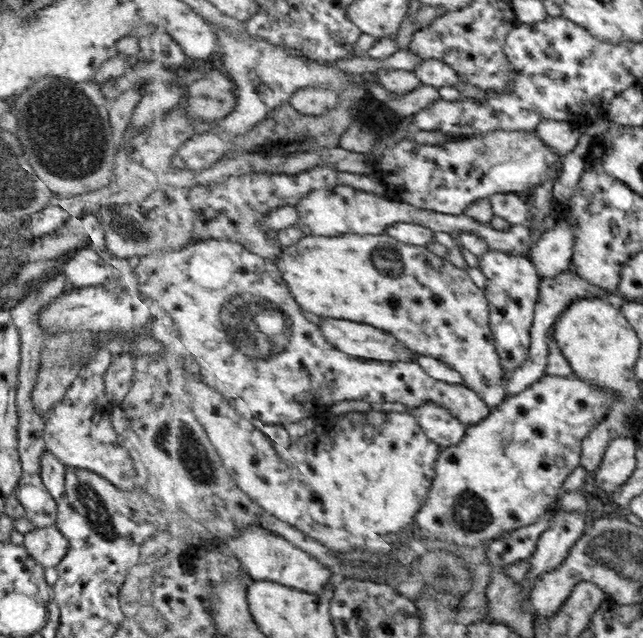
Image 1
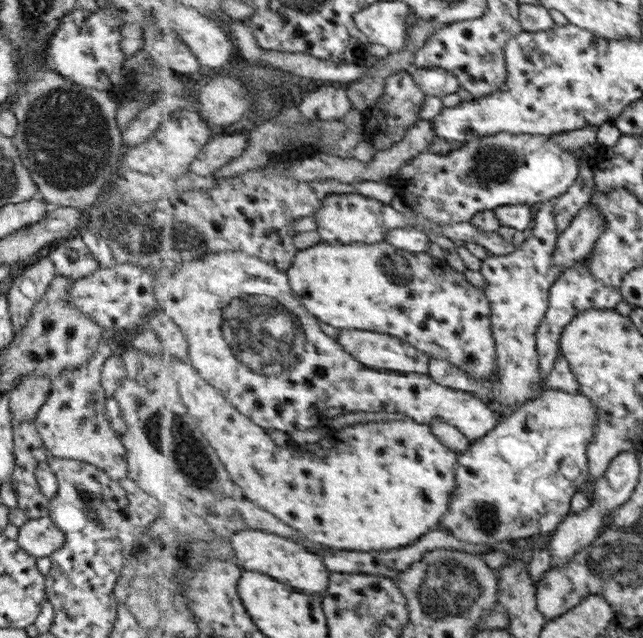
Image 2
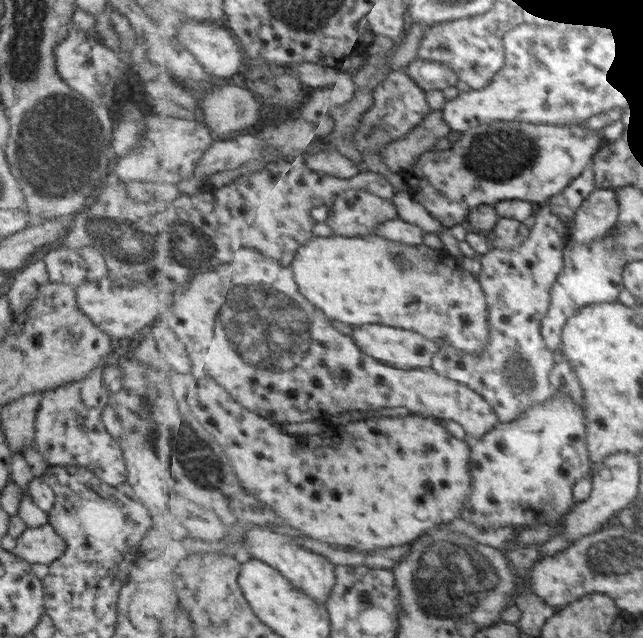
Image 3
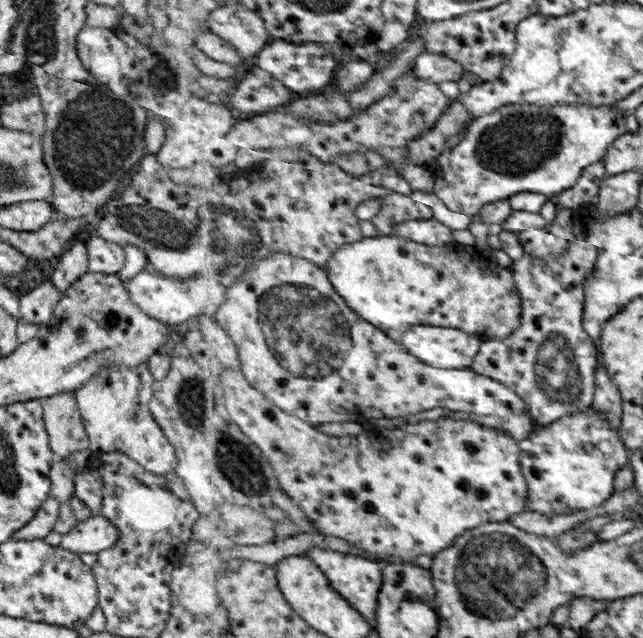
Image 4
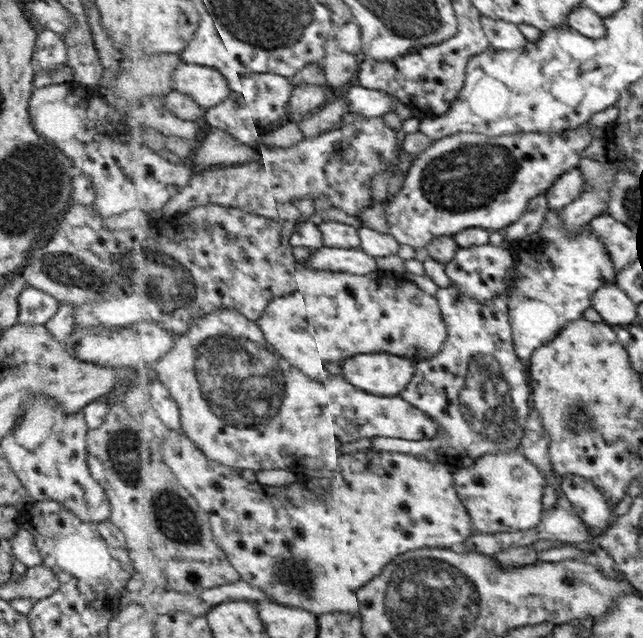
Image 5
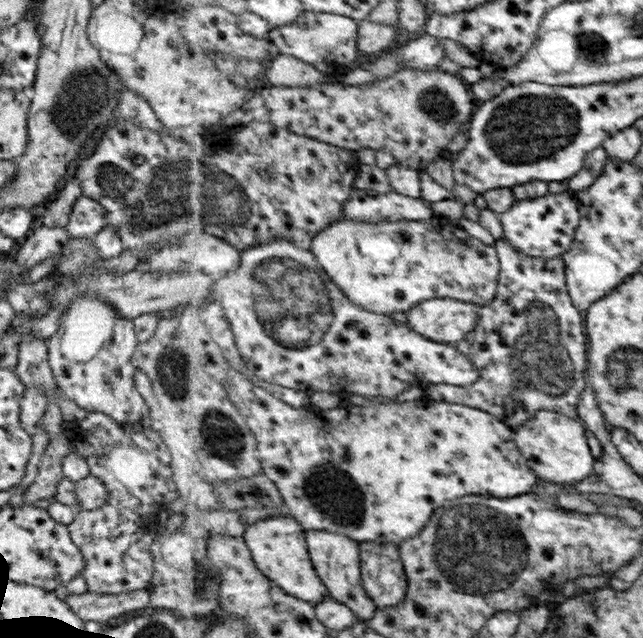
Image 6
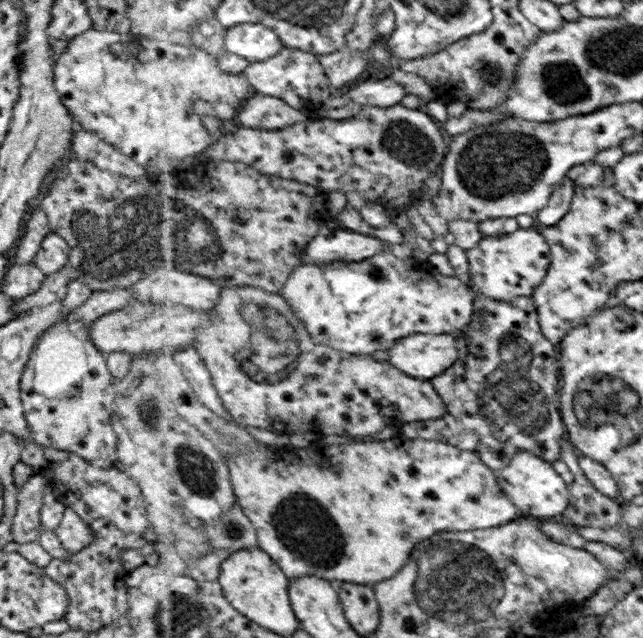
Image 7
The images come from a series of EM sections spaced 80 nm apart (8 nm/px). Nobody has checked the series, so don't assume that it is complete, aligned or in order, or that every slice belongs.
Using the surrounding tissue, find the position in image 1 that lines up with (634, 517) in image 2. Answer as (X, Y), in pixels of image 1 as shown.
(626, 509)

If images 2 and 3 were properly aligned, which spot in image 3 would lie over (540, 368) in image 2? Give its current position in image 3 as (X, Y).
(543, 360)

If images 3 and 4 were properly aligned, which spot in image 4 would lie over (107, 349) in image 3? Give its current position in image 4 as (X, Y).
(151, 338)

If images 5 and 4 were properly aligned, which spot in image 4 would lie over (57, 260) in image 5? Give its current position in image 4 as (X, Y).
(123, 211)

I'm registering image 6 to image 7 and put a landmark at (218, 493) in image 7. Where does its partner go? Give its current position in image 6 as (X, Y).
(243, 455)

